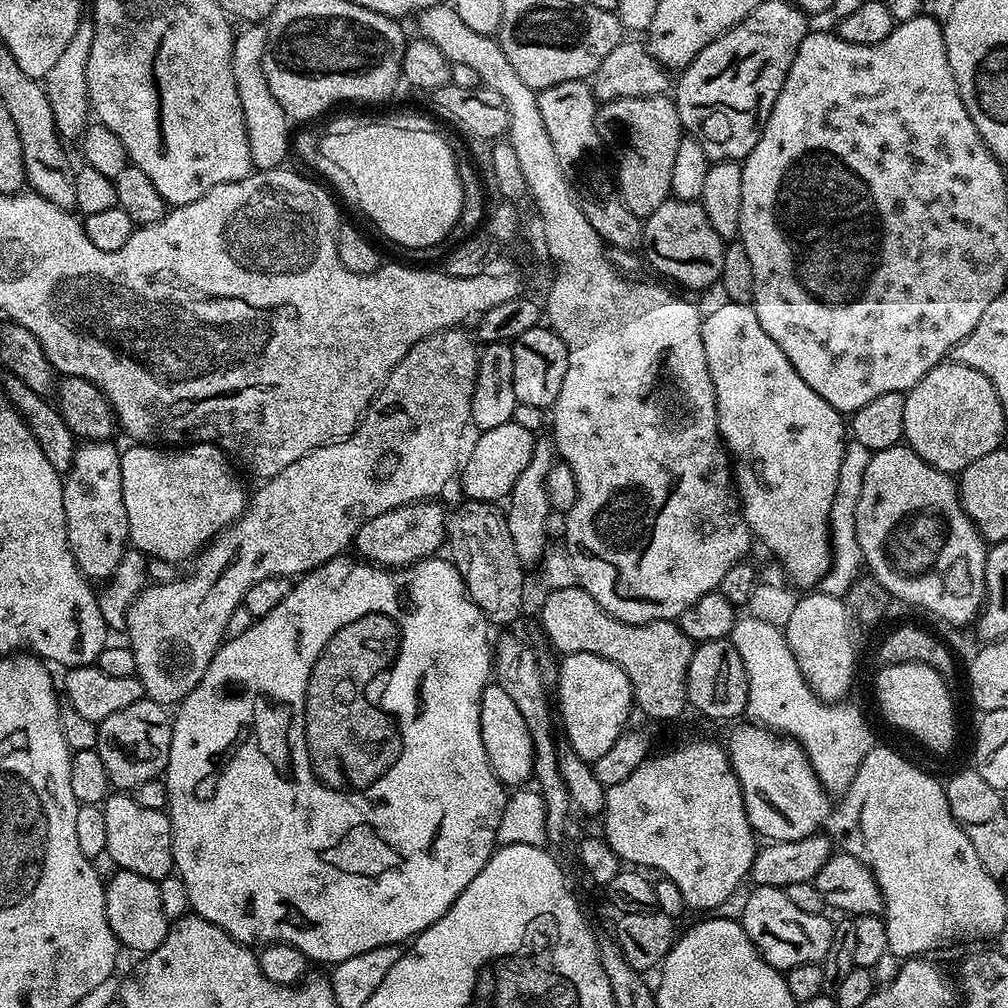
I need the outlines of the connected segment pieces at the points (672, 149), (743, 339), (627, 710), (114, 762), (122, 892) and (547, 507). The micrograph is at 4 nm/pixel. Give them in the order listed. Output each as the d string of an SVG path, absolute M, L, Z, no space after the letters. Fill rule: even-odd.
M665 94L646 98L605 100L596 109L596 128L604 138L614 135L615 132L620 135L620 169L614 172L614 184L621 202L642 218L654 214L654 210L658 210L658 206L662 206L662 202L666 202L672 196L670 177L674 158L678 155L678 142L682 139L682 127L675 99Z
M723 303L718 305L709 316L707 313L703 317L700 333L703 345L706 346L706 360L710 366L711 378L716 391L716 409L720 412L718 414L720 438L724 442L725 449L730 453L730 460L734 465L734 484L738 489L738 499L742 505L744 521L747 522L753 537L759 543L761 540L776 555L776 560L784 567L785 574L793 580L791 583L797 589L808 590L819 585L831 566L829 516L834 492L838 485L839 466L842 465L846 443L846 420L841 412L834 410L834 406L830 406L830 402L826 402L826 398L818 398L818 394L814 394L814 390L810 386L806 386L806 382L802 382L798 370L794 370L794 366L790 366L790 358L786 358L786 354L782 354L778 342L774 342L774 338L770 338L770 334L766 334L766 330L762 330L762 322L758 322L758 314L751 304Z
M570 654L561 661L560 681L556 684L556 696L560 699L558 720L564 723L567 747L575 750L578 758L594 762L602 758L626 730L624 723L634 712L632 684L618 665L598 654Z
M147 698L100 721L95 750L106 765L106 774L113 789L131 790L142 786L142 782L150 782L165 775L170 758L172 721L173 717L165 705L156 704Z
M117 870L114 878L105 883L104 901L110 930L123 947L125 944L132 952L147 954L162 946L170 921L166 918L166 914L162 914L162 894L157 881L142 878L142 874Z
M548 438L537 439L534 454L530 458L530 466L522 470L518 482L514 482L514 490L507 501L506 517L513 535L514 547L520 563L524 566L539 565L549 551L548 545L548 515L553 515L554 509L548 497L548 472L557 463L558 453L553 441Z

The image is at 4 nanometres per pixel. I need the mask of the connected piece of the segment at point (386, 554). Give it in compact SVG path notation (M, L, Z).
M439 499L419 500L417 504L407 504L406 506L398 506L394 510L386 510L386 514L378 514L378 518L370 518L358 530L354 541L354 548L361 552L359 555L363 557L369 564L377 565L381 568L389 570L399 570L408 567L410 564L416 564L419 560L427 560L435 557L436 552L446 544L447 524L449 513L440 505Z

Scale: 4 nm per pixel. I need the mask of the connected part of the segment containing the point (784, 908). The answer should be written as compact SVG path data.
M756 886L750 891L739 922L764 961L775 968L787 970L824 961L826 950L830 950L834 927L833 921L828 921L826 917L824 914L806 914L806 910L798 910L783 888Z

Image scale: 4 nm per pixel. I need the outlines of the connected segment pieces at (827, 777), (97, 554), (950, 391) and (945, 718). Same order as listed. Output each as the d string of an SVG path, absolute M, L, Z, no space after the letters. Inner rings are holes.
M748 614L737 619L736 625L732 627L730 639L738 650L748 675L747 719L751 723L770 728L777 734L799 740L808 756L808 761L812 763L812 769L816 771L817 778L824 785L825 792L842 794L850 786L854 774L858 774L858 766L862 766L862 758L866 758L866 754L870 754L874 746L872 728L868 725L867 718L854 705L848 704L849 702L825 702L818 699L810 690L806 678L802 678L802 670L798 670L798 662L794 662L794 654L790 650L788 639L784 637L779 627L759 621L758 618Z
M84 442L76 449L72 466L63 477L64 493L62 506L66 510L66 534L70 550L76 564L89 581L107 577L112 569L118 566L126 549L129 547L128 523L126 522L126 502L122 502L122 462L121 449L115 448L112 442Z
M941 362L936 364L914 387L909 388L904 405L904 440L907 447L912 448L930 466L949 474L959 474L970 462L978 462L986 454L1001 447L1004 441L1004 420L1006 413L1002 410L1002 402L998 402L998 394L990 382L978 370L965 364Z
M918 662L905 664L886 664L876 676L876 704L880 712L900 732L913 736L920 744L925 744L932 752L948 752L956 744L956 708L952 705L952 696L948 693L949 681L944 680L930 666Z

